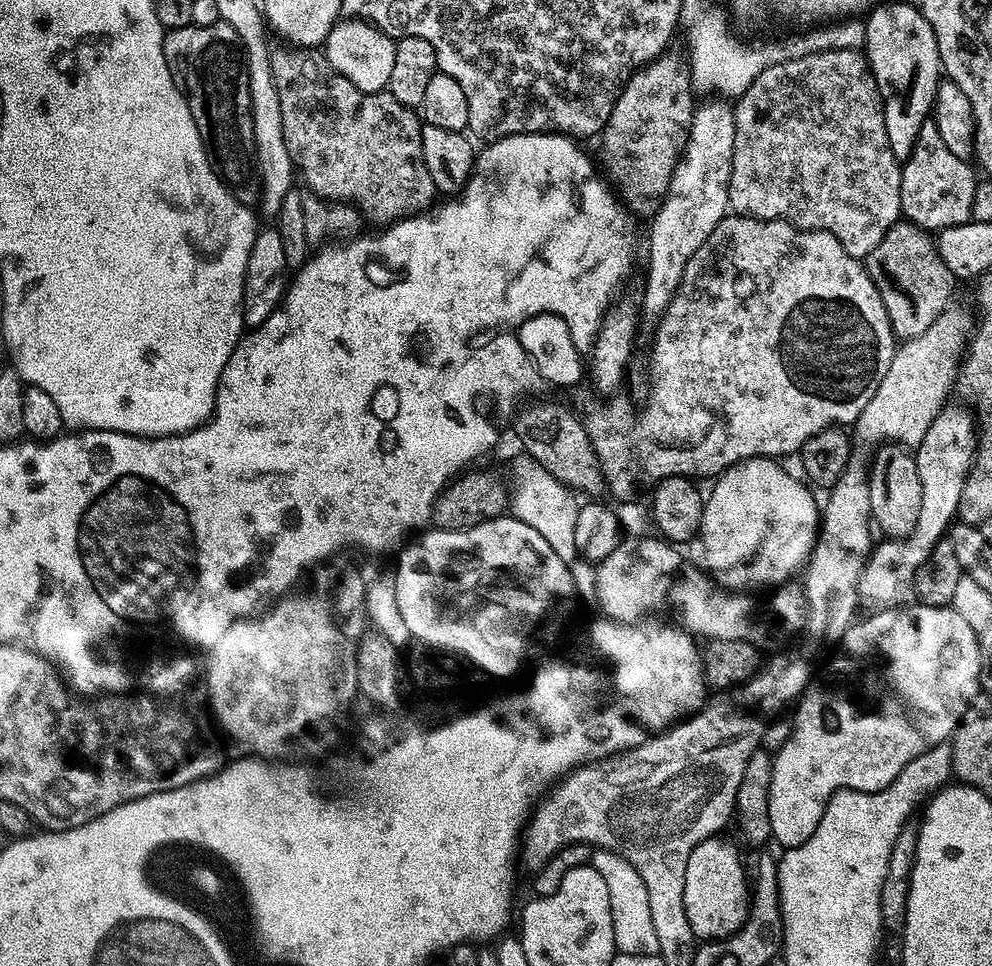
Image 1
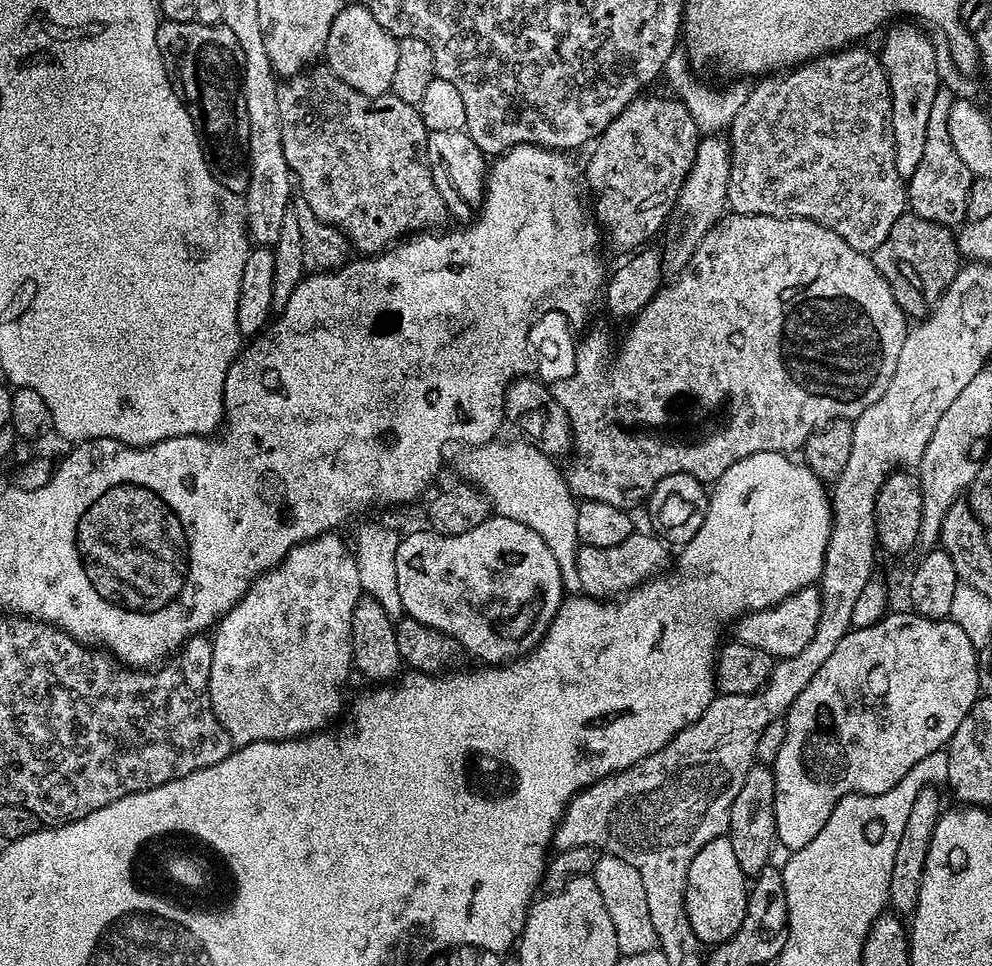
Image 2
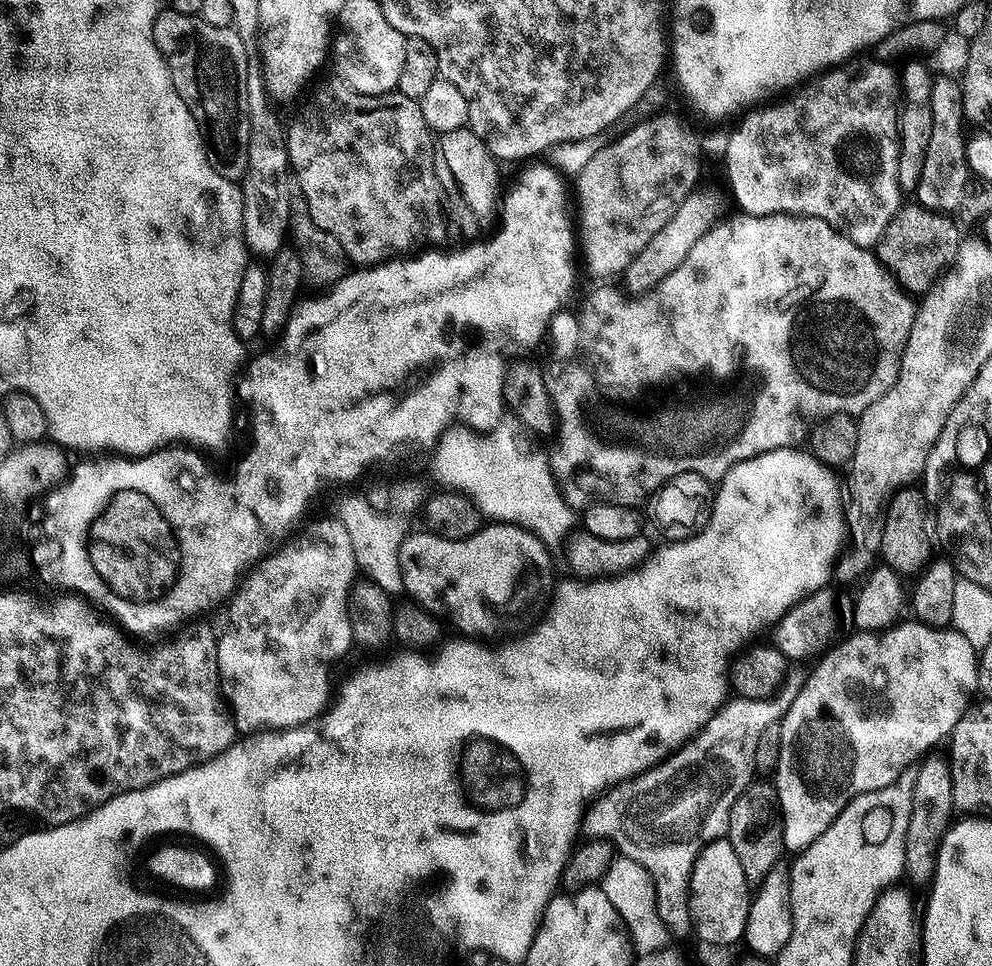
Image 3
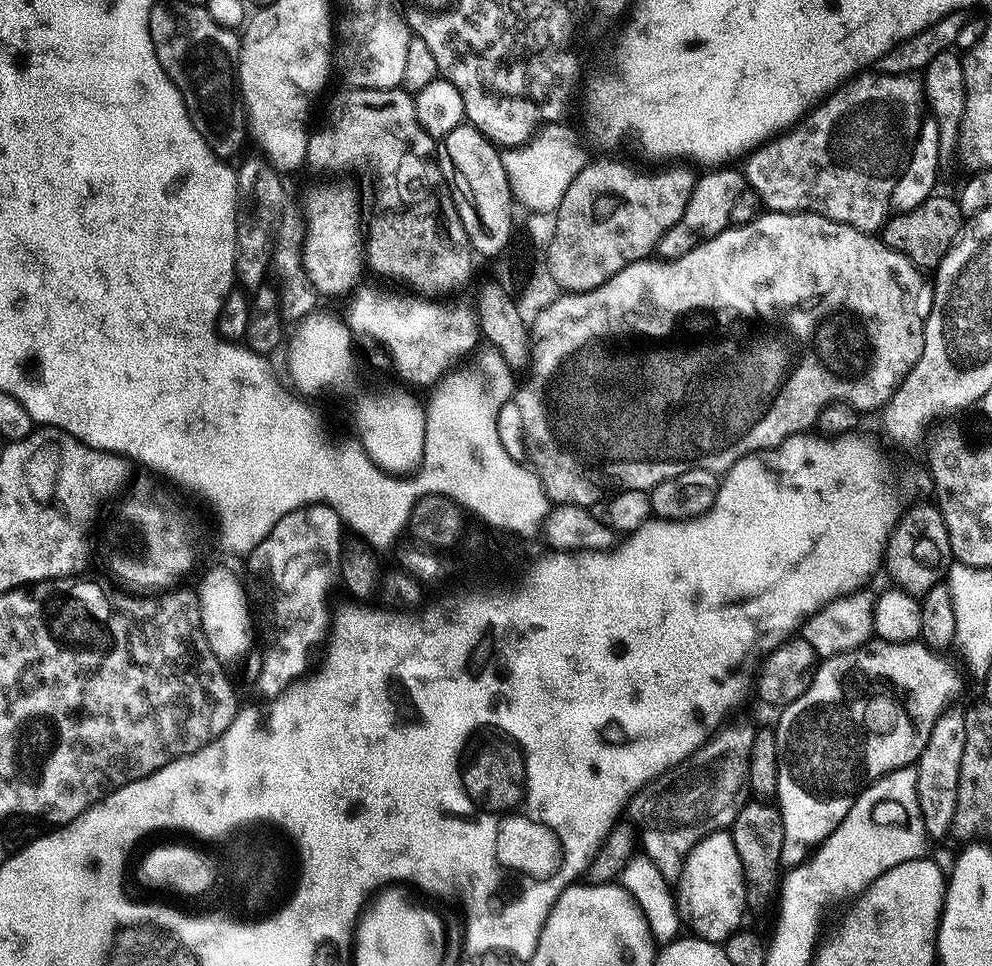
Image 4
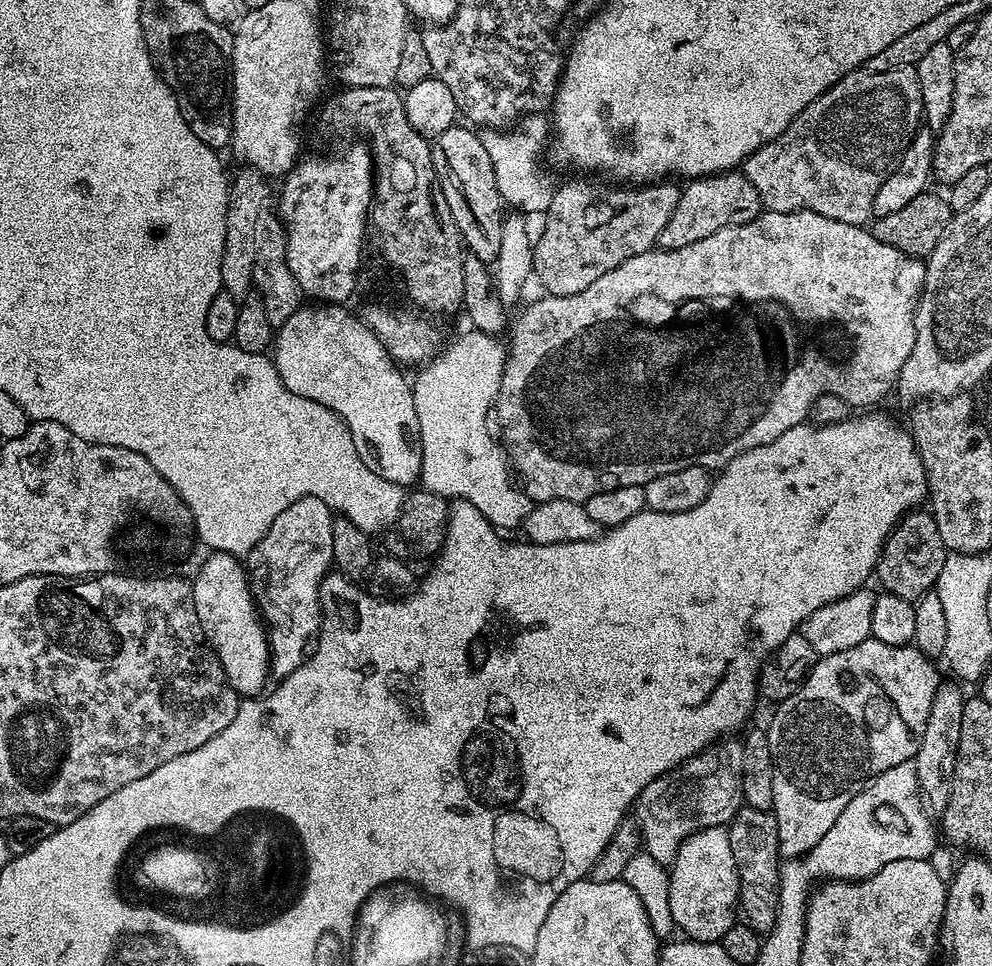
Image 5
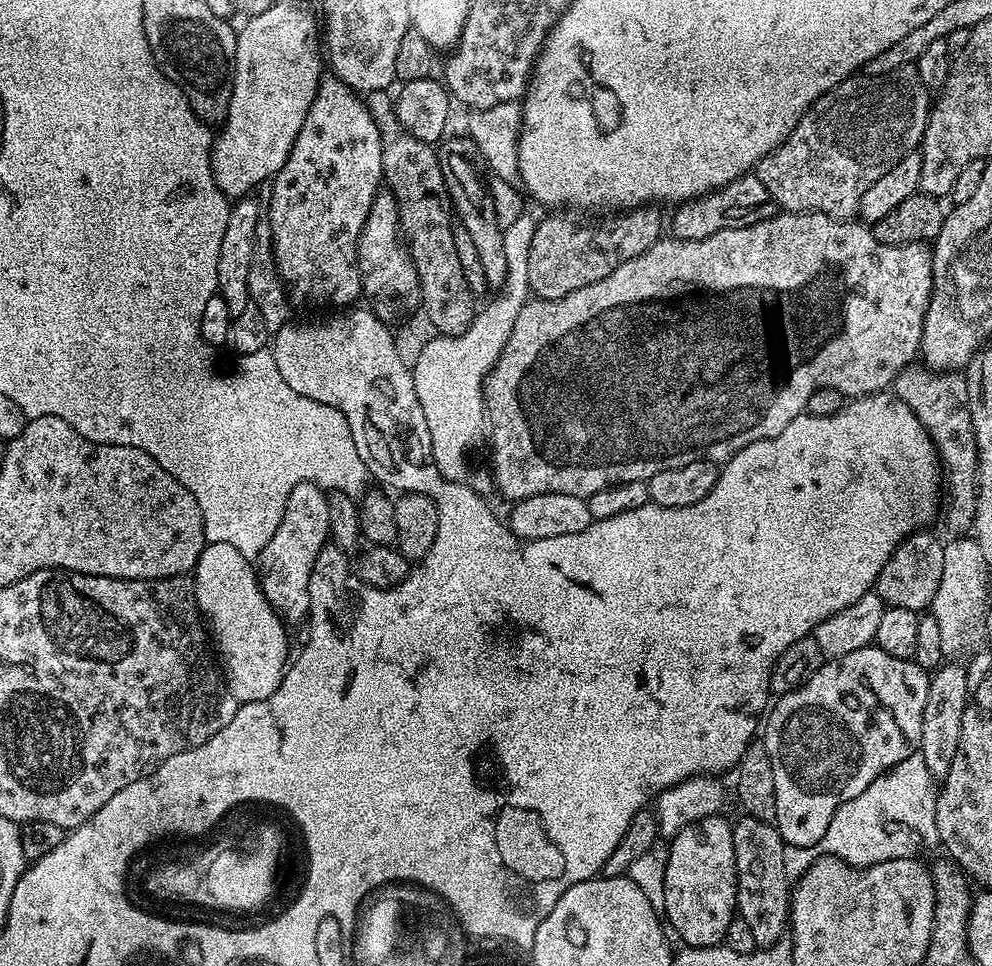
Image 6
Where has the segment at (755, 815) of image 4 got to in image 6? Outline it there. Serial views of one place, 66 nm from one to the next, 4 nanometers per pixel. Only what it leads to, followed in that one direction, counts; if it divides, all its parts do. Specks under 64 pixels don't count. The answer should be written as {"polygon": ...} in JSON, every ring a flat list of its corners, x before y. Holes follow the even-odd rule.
{"polygon":[[741,815,740,821,732,824,734,838,734,862,736,863,736,910,740,917,754,930,754,942,757,949,769,948,785,939,790,928,790,880,788,868,784,865,786,845,775,823,759,820,753,816]]}

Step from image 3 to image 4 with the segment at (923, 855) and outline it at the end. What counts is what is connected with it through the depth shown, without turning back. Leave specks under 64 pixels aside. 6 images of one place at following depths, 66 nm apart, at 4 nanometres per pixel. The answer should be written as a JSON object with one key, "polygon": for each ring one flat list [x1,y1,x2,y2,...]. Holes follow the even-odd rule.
{"polygon":[[954,709,945,711,934,724,930,730,930,738,915,765,918,774,916,793,921,822,924,823,923,831,936,840,952,832,952,819,958,806,958,774,962,766,962,750,966,746,966,726,964,712]]}

